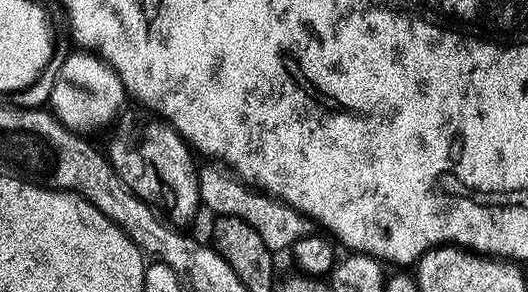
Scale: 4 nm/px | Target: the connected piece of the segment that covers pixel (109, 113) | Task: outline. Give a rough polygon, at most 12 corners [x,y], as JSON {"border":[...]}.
{"border":[[72,52],[50,112],[87,135],[121,117],[126,91],[99,54]]}

